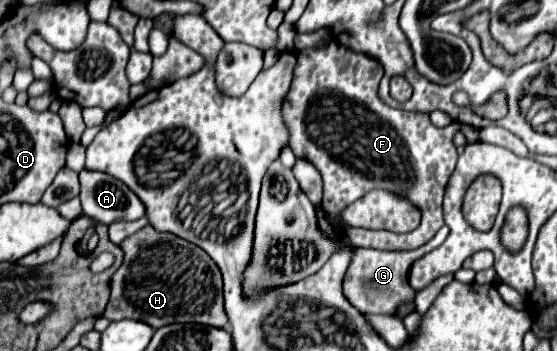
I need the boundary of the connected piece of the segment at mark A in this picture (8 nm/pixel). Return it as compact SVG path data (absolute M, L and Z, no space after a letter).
M80 171L80 201L88 217L106 225L114 221L136 221L146 215L146 207L134 191L100 171Z

